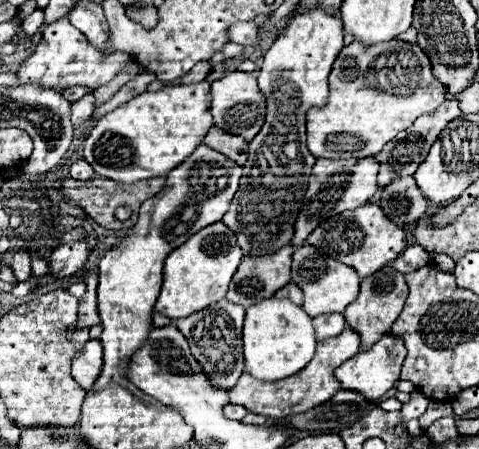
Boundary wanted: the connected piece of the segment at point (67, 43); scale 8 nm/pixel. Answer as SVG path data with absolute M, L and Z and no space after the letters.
M67 17L49 23L43 31L43 37L39 41L39 45L35 47L35 51L31 53L29 59L25 59L19 65L17 77L19 83L39 83L41 87L49 87L55 91L63 91L75 85L85 85L91 89L97 89L101 85L105 85L107 81L111 81L119 71L123 71L123 67L127 67L131 63L131 57L123 51L113 51L109 55L101 55L99 49L95 49L81 31L77 31Z

